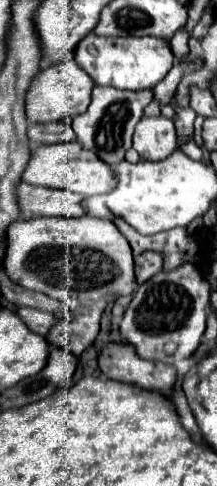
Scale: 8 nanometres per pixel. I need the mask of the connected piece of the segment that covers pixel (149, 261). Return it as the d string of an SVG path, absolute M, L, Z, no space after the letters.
M145 252L135 258L135 282L141 286L161 270L161 254Z

